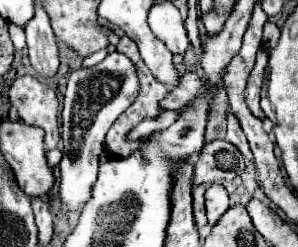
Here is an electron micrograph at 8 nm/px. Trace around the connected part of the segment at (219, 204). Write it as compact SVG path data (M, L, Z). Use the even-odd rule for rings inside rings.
M214 183L214 185L208 185L206 193L204 193L204 199L206 199L206 215L208 215L208 225L214 225L216 219L222 217L222 213L230 207L228 205L228 191Z

